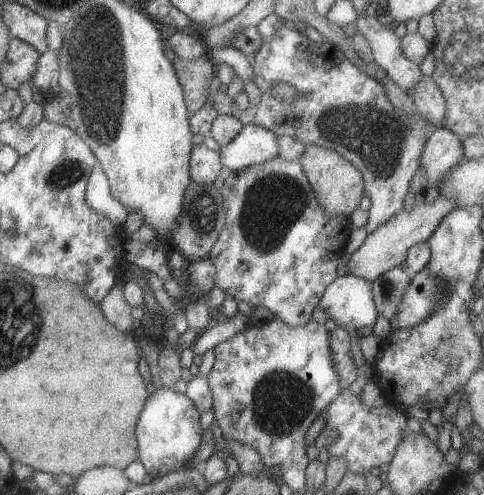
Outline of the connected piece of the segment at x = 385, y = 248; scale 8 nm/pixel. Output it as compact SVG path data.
M439 194L434 202L416 205L410 212L403 209L373 233L367 234L362 245L350 256L347 273L372 282L386 271L400 267L406 260L407 250L419 242L427 242L431 232L435 231L441 220L456 206L454 200Z

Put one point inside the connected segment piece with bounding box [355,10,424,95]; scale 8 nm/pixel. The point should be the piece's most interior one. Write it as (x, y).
(385, 44)

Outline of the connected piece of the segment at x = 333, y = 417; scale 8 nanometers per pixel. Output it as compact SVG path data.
M344 389L326 408L328 411L326 427L338 432L338 438L328 448L329 453L346 459L347 470L368 475L374 467L380 464L390 464L394 458L398 444L405 438L408 428L406 426L407 415L403 410L394 408L393 405L378 408L366 408L359 395L351 390Z

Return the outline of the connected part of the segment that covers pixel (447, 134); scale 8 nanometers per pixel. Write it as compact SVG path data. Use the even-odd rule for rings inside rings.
M444 127L435 128L427 138L420 167L424 167L430 182L438 189L441 180L465 156L462 136Z

